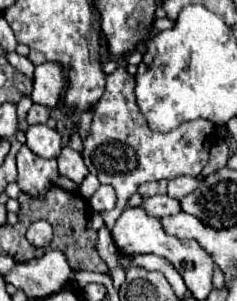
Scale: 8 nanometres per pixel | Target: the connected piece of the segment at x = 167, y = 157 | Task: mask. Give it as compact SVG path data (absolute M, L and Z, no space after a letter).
M116 68L106 78L106 90L94 108L94 120L88 136L84 138L82 158L92 174L98 176L100 184L110 184L116 190L118 204L110 212L102 212L102 220L111 231L116 218L128 206L132 194L138 186L152 180L172 180L176 176L198 176L208 162L208 152L216 142L216 126L210 120L198 118L180 124L168 134L158 134L146 126L136 98L134 98L134 78L126 68Z

